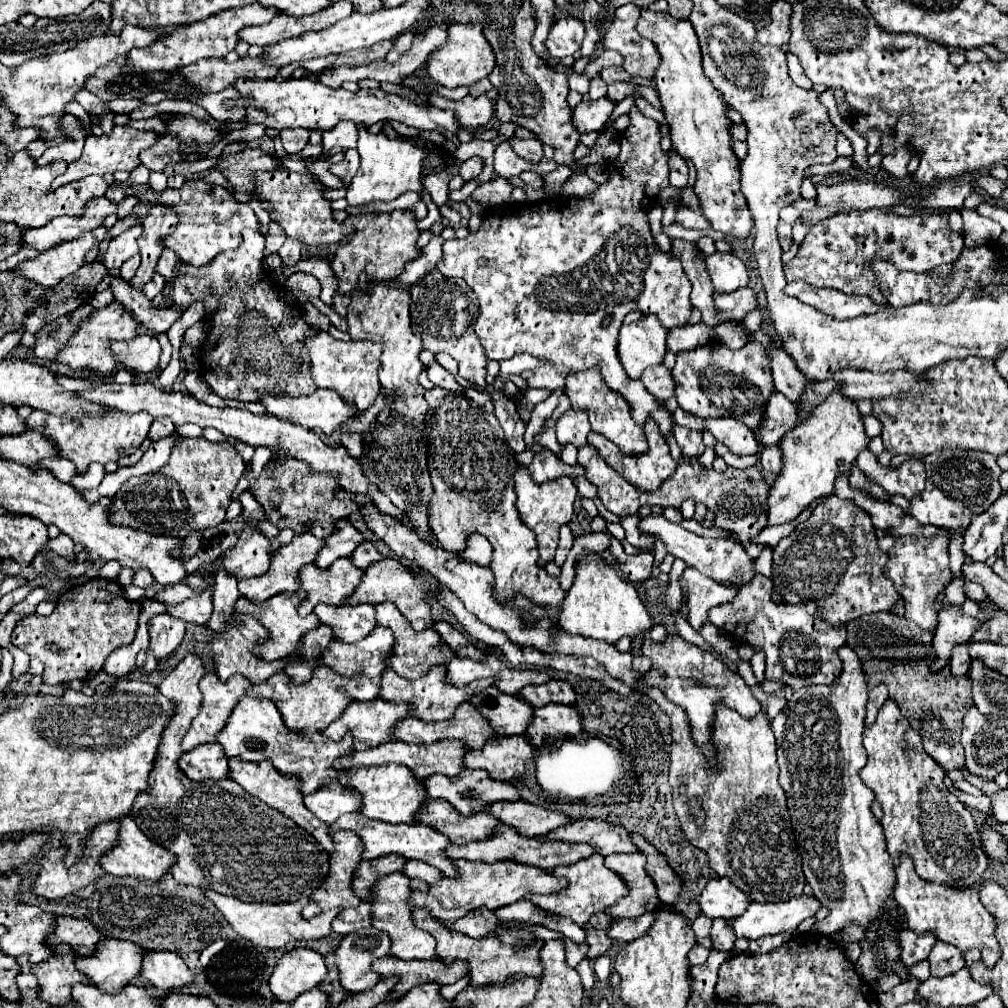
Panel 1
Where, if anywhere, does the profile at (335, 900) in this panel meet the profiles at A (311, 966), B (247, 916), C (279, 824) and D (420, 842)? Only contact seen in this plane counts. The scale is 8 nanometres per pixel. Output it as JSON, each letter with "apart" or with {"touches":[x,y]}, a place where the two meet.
{"A":"apart","B":{"touches":[317,914]},"C":{"touches":[325,878]},"D":{"touches":[358,838]}}

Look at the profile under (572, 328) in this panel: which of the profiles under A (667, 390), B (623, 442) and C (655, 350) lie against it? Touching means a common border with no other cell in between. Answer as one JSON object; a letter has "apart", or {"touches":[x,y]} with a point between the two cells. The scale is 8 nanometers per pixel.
{"A":{"touches":[649,392]},"B":{"touches":[611,389]},"C":{"touches":[618,356]}}

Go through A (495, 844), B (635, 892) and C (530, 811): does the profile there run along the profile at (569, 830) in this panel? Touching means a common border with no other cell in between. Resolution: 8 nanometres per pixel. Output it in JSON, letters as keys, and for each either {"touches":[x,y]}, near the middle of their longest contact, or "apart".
{"A":{"touches":[572,843]},"B":{"touches":[621,852]},"C":{"touches":[558,827]}}

